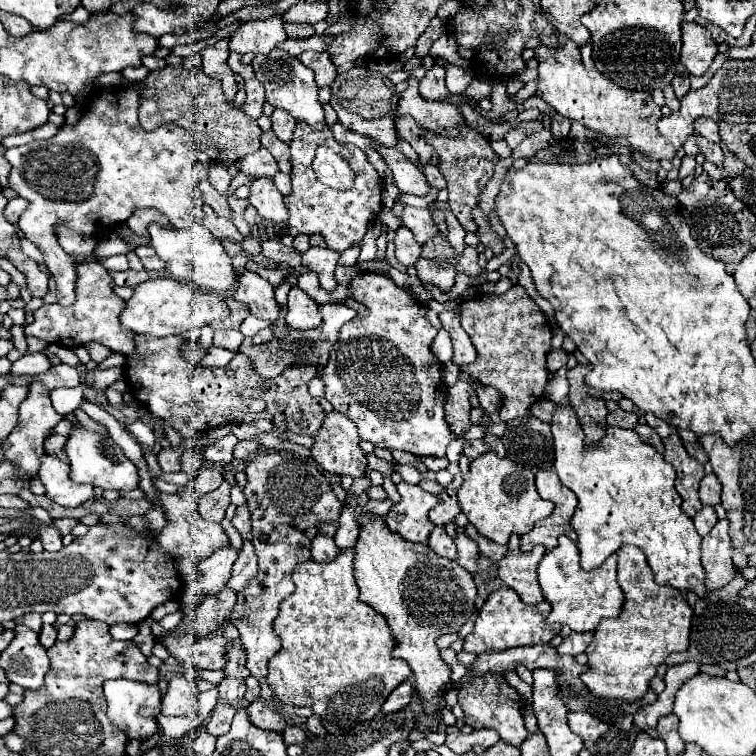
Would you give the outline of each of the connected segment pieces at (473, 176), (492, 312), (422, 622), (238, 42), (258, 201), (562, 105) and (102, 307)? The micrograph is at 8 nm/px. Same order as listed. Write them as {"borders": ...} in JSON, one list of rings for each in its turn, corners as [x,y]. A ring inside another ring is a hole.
{"borders":[[[[461,127],[461,135],[457,139],[441,137],[441,135],[435,135],[431,131],[425,135],[425,139],[427,139],[427,143],[431,143],[439,151],[439,169],[441,169],[443,177],[447,179],[451,211],[455,213],[457,221],[463,225],[465,231],[473,231],[475,233],[477,231],[477,223],[473,221],[471,211],[479,203],[479,197],[485,191],[487,181],[493,177],[493,169],[495,169],[499,157],[491,149],[489,141],[483,135],[479,135],[475,129],[471,129],[471,127]]],[[[513,285],[503,295],[479,293],[475,299],[461,301],[461,325],[479,351],[475,363],[463,371],[481,385],[491,385],[501,393],[499,417],[504,422],[529,417],[531,405],[543,397],[549,371],[545,357],[551,349],[551,327],[539,307],[529,299],[521,285]]],[[[361,515],[357,523],[361,529],[355,545],[355,581],[361,589],[359,599],[387,619],[397,641],[393,655],[409,663],[415,675],[415,687],[425,701],[425,713],[435,715],[445,703],[441,687],[451,681],[451,669],[439,657],[435,641],[445,633],[457,633],[465,623],[465,615],[469,619],[475,613],[477,589],[473,575],[455,561],[439,557],[427,545],[401,539],[379,515]]],[[[273,15],[265,21],[247,21],[243,23],[229,39],[229,49],[237,53],[263,53],[267,55],[281,41],[285,41],[285,29],[281,15]]],[[[261,177],[251,185],[251,195],[249,203],[257,209],[259,217],[269,223],[269,233],[271,237],[285,235],[287,219],[289,219],[289,209],[283,203],[283,195],[277,191],[273,179]]],[[[567,41],[561,47],[547,49],[541,45],[535,49],[535,57],[539,59],[539,97],[543,97],[559,115],[567,119],[575,119],[585,127],[603,133],[625,137],[643,157],[649,161],[673,159],[675,147],[665,141],[657,131],[657,121],[661,119],[661,109],[655,105],[651,93],[645,91],[627,91],[617,87],[597,69],[585,69],[581,63],[579,47],[573,41]]],[[[79,263],[77,265],[77,301],[71,307],[61,305],[43,305],[37,309],[35,321],[25,327],[27,335],[35,335],[47,343],[55,343],[61,347],[79,347],[89,341],[103,343],[115,353],[131,355],[135,351],[135,333],[127,331],[119,323],[119,315],[123,313],[125,301],[113,293],[113,279],[109,271],[99,263]]]]}

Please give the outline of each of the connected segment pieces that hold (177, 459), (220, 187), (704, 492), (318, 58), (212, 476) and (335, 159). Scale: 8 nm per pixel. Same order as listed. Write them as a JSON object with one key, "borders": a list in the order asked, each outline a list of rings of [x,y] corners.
{"borders":[[[[165,449],[165,451],[159,451],[157,455],[157,461],[159,461],[159,467],[161,471],[181,471],[181,449]]],[[[217,163],[217,165],[209,167],[209,181],[211,181],[211,185],[213,185],[221,195],[227,195],[231,179],[233,179],[233,177],[227,173],[227,169],[225,169],[223,165]]],[[[705,475],[699,483],[699,497],[703,505],[717,505],[721,501],[721,483],[715,475]]],[[[305,51],[303,55],[299,55],[301,63],[305,67],[309,67],[315,73],[315,81],[319,87],[327,87],[335,81],[337,77],[337,67],[331,61],[331,55],[327,51],[323,53],[315,53],[315,51]]],[[[201,469],[201,473],[191,481],[191,487],[203,495],[215,491],[221,483],[223,483],[223,475],[217,469]]],[[[327,149],[327,153],[317,153],[315,155],[315,167],[313,167],[317,179],[333,189],[347,191],[353,187],[355,173],[351,171],[349,163],[335,153],[333,149]]]]}

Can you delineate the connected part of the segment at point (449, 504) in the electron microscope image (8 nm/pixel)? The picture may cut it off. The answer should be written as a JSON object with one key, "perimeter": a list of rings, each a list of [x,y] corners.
{"perimeter":[[[443,489],[439,493],[439,503],[429,511],[429,519],[435,523],[435,525],[447,525],[451,523],[457,513],[459,513],[459,507],[455,503],[455,493],[449,491],[449,489]]]}

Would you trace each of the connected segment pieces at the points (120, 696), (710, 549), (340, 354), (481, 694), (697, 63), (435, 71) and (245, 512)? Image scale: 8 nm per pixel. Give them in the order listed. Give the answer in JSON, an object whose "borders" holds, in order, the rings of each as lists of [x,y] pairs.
{"borders":[[[[113,679],[105,683],[105,701],[107,701],[107,717],[113,725],[117,725],[129,739],[147,739],[157,733],[157,715],[161,713],[161,693],[157,685],[133,683],[127,679]]],[[[721,519],[709,535],[703,537],[703,545],[701,545],[701,563],[705,569],[705,585],[709,591],[721,589],[725,587],[735,575],[737,569],[731,561],[733,557],[733,547],[731,547],[731,539],[727,533],[727,519]]],[[[361,273],[351,281],[353,299],[363,303],[369,311],[365,321],[361,317],[353,319],[339,331],[339,339],[333,345],[329,363],[321,371],[325,383],[325,399],[333,405],[335,411],[347,415],[357,423],[359,437],[371,441],[375,447],[385,449],[403,449],[413,455],[431,455],[445,457],[445,449],[457,437],[445,421],[445,393],[441,381],[441,363],[431,353],[431,343],[437,335],[437,329],[427,321],[427,307],[413,299],[405,289],[397,287],[391,277],[383,273]]],[[[503,675],[474,677],[467,687],[459,689],[459,703],[465,713],[465,723],[473,729],[495,729],[499,737],[513,747],[521,747],[521,743],[529,737],[529,731],[525,729],[525,721],[521,717],[521,697]]],[[[683,23],[683,51],[681,63],[691,75],[705,75],[717,55],[717,43],[711,37],[711,31],[699,23]]],[[[441,65],[429,69],[419,81],[419,95],[427,101],[447,101],[449,91],[445,87],[445,69]]],[[[247,505],[237,507],[237,513],[235,513],[235,517],[233,517],[231,521],[233,521],[233,527],[241,533],[241,537],[243,537],[245,541],[251,541],[251,527],[249,527],[251,519],[249,519],[249,509],[247,509]]]]}

